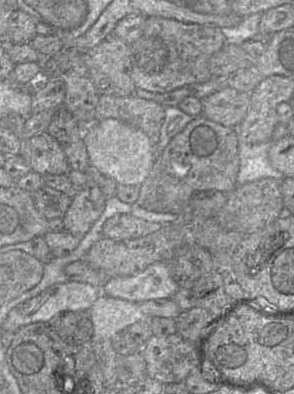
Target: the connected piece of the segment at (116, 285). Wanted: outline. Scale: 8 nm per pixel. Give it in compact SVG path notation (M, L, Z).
M157 262L131 275L108 278L102 286L103 294L134 303L172 298L179 286L168 262Z

